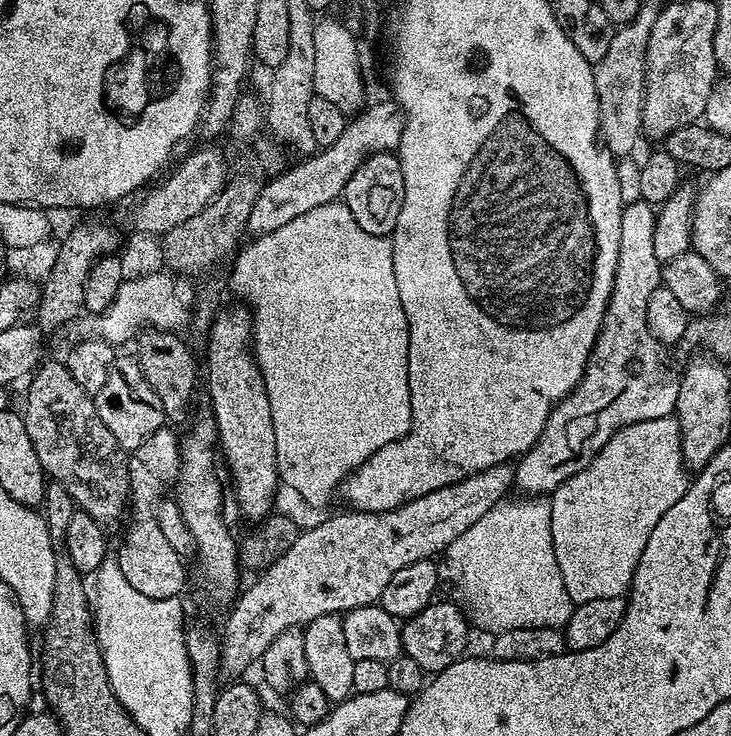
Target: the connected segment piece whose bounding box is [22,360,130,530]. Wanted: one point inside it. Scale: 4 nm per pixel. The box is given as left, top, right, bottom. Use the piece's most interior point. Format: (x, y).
(75, 449)

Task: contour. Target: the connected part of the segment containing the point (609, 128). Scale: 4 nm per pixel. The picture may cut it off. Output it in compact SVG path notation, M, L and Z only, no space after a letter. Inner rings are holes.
M646 2L638 10L629 24L621 24L613 31L610 47L602 62L594 65L594 86L598 94L598 114L600 115L600 135L603 147L613 157L631 157L636 139L641 139L641 120L644 100L644 63L647 43L654 27L657 5Z

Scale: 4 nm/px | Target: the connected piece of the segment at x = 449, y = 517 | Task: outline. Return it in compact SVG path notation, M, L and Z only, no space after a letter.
M511 463L499 464L457 484L414 498L389 512L347 510L313 528L305 527L290 550L261 571L255 577L257 580L235 597L222 633L219 675L228 682L239 681L251 664L263 658L266 646L278 634L323 616L377 603L398 570L419 560L439 557L458 534L466 534L486 510L505 499L511 493L508 491L513 491L515 479L516 470Z

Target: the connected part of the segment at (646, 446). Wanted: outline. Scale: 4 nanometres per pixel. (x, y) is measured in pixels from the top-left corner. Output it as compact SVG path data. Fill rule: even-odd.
M671 415L620 428L610 442L602 446L586 470L574 474L574 478L566 478L566 482L551 493L550 530L554 534L554 558L558 558L558 570L562 570L562 582L566 582L566 594L570 594L573 605L627 593L632 586L638 558L642 558L642 550L646 550L646 542L650 542L654 526L658 526L662 514L666 514L666 510L686 494L689 483L684 445L680 443L680 422Z

